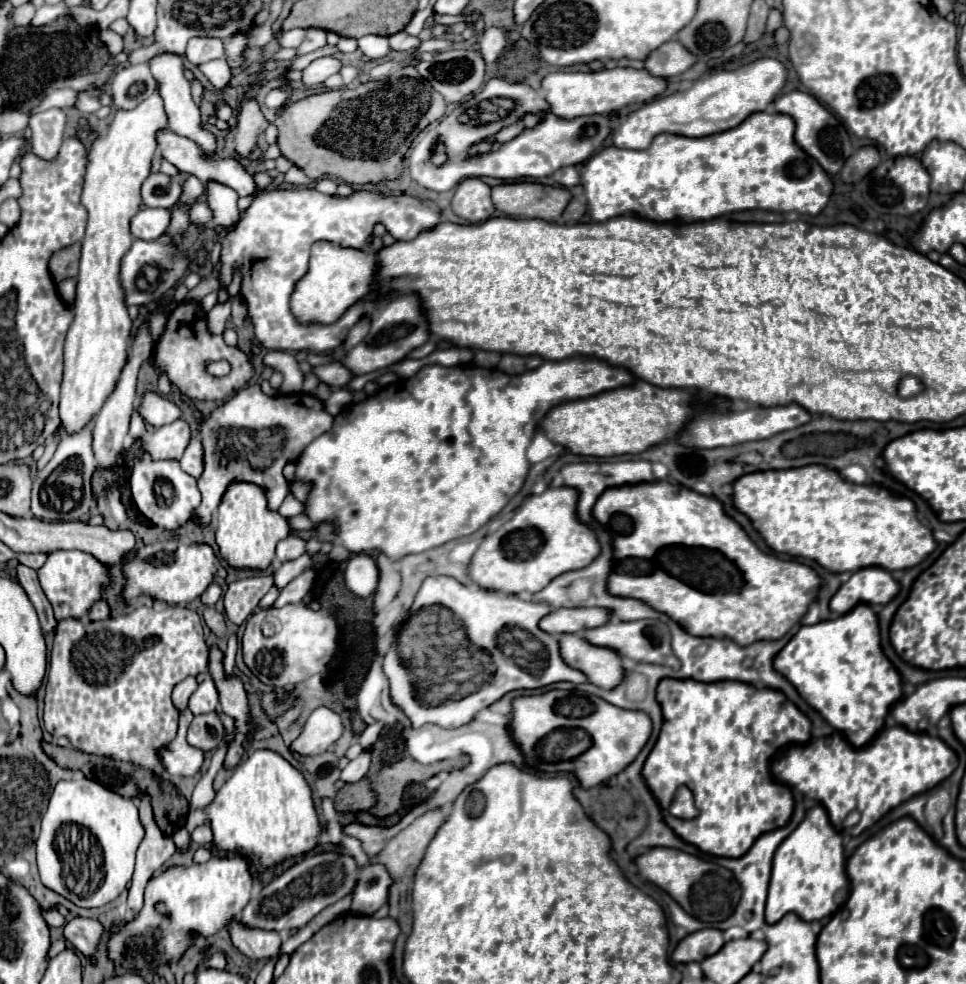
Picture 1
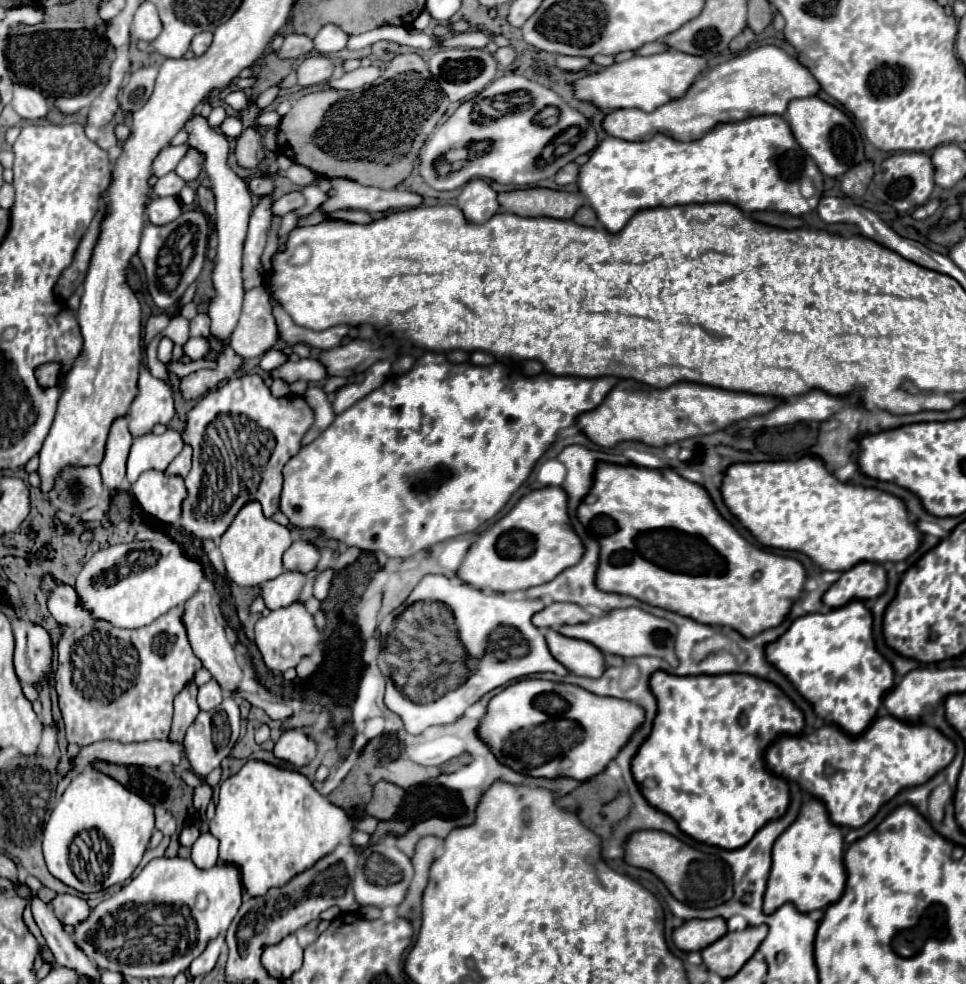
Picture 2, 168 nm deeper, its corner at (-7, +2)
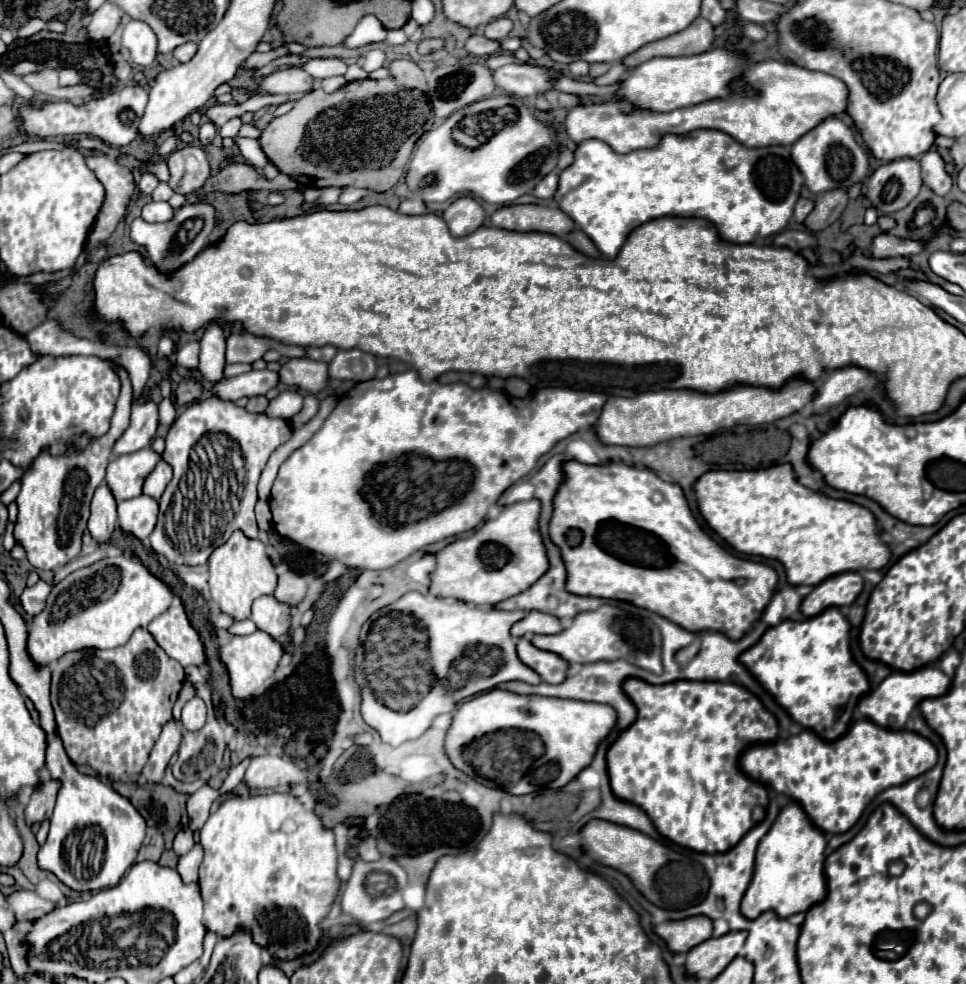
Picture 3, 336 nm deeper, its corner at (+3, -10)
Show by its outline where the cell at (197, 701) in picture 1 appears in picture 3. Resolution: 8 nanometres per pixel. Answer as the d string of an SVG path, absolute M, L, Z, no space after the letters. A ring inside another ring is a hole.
M193 697L191 701L187 701L187 705L183 707L181 713L181 723L187 731L197 731L203 727L205 723L205 715L207 715L207 707L205 701L199 697Z

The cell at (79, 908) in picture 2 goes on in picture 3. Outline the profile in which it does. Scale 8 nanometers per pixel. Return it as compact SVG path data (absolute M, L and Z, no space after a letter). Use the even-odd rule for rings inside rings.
M17 891L7 897L7 903L15 911L17 921L39 919L39 915L47 915L51 907L57 907L53 901L39 897L35 891Z

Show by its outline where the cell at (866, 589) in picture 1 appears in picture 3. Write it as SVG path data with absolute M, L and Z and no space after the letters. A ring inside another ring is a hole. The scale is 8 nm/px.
M855 571L841 573L819 583L801 603L801 613L807 617L821 615L827 607L849 607L863 591L863 577Z

